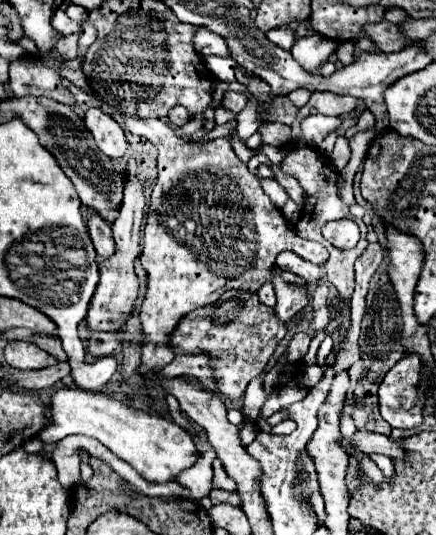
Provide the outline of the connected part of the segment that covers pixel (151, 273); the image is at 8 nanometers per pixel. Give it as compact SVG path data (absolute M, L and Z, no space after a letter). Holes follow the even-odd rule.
M124 115L124 121L128 131L142 135L144 139L150 139L160 149L158 179L150 197L148 223L144 229L144 241L142 241L142 253L140 253L140 263L148 273L148 289L146 289L144 303L140 307L142 333L146 335L144 337L146 343L158 349L150 349L150 353L142 353L142 365L140 365L142 373L150 369L162 369L162 365L168 365L176 357L168 349L170 333L176 329L178 321L186 313L212 305L214 301L218 301L222 293L230 289L252 293L252 291L258 291L267 281L271 281L276 301L288 301L290 297L308 298L306 284L283 282L283 278L275 272L278 253L282 251L294 251L298 255L306 253L304 239L300 239L286 227L284 215L280 213L280 209L276 211L276 205L262 191L260 181L236 157L228 137L220 137L200 145L194 141L182 139L176 133L176 127L160 119L138 119L138 117ZM166 229L178 229L178 237L182 237L182 241L166 241L166 237L170 237Z

